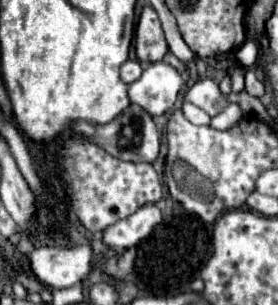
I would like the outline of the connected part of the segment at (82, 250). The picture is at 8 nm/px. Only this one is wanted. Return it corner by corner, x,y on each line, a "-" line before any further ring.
92,245
72,247
40,247
28,253
30,271
46,285
54,289
72,287
84,281
92,269
94,249

